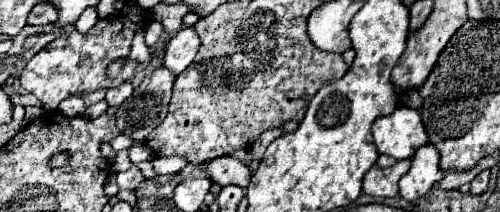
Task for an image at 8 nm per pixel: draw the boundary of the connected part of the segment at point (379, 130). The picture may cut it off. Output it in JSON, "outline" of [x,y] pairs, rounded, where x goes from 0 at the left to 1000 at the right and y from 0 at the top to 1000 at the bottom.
{"outline":[[[796,505],[788,533],[752,561],[744,637],[756,722],[788,750],[820,750],[856,665],[844,552],[824,505]]]}

